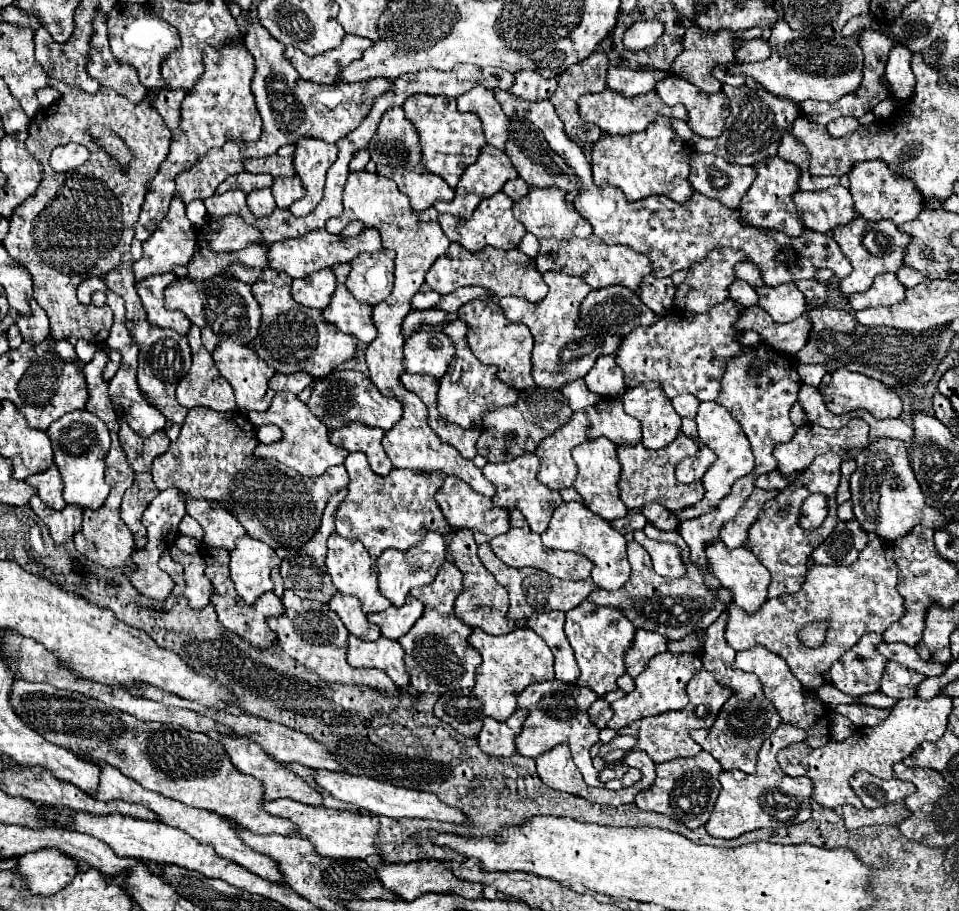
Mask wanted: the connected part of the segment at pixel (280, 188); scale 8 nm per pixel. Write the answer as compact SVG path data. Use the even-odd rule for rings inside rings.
M295 175L295 177L285 177L285 179L275 179L273 185L273 197L275 197L275 203L279 209L289 209L291 203L295 203L297 199L301 199L305 195L305 187L301 183L301 177Z

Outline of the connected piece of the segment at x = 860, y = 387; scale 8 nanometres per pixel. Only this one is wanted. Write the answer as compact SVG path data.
M837 369L833 373L827 373L819 385L819 393L823 395L823 401L829 407L829 411L835 415L849 413L855 409L865 409L877 419L891 419L891 417L899 417L901 409L903 409L901 395L897 391L891 391L881 381L869 379L863 373L853 373L847 369Z

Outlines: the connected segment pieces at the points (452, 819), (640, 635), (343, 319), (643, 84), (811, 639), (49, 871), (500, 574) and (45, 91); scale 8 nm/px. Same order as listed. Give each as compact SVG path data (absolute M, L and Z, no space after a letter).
M325 769L315 771L313 775L315 783L323 787L327 793L331 793L335 799L357 805L359 809L365 809L373 815L385 815L391 819L401 819L401 817L419 817L419 819L435 819L435 821L447 821L447 823L457 823L457 825L469 825L471 821L459 811L453 809L437 799L433 793L423 793L407 787L395 787L385 781L369 779L363 775L351 775L351 773L329 773Z
M639 629L635 633L635 643L629 649L629 655L625 655L627 673L631 677L637 677L641 671L645 671L645 667L647 667L651 657L667 651L667 643L669 643L669 639L665 635L649 633L645 629Z
M337 263L333 265L333 271L337 275L337 289L333 293L331 305L323 311L325 321L329 321L343 333L355 335L363 343L373 341L373 337L377 337L377 329L371 317L373 307L369 303L357 301L345 287L345 279L351 271L351 263Z
M609 67L607 85L611 89L617 89L619 93L625 93L625 97L635 97L641 93L655 91L655 85L667 75L669 73L663 73L661 69L653 69L653 67L641 67L641 69Z
M827 621L805 625L805 627L797 633L797 639L799 639L805 647L819 647L819 645L823 645L823 643L825 643L827 627L829 627L829 623L827 623Z
M41 849L21 855L17 869L25 877L31 893L53 895L73 881L79 873L79 863L59 849Z
M489 543L479 545L479 559L481 563L495 575L497 583L503 585L509 593L509 621L527 619L533 613L547 613L547 611L569 611L577 607L581 601L589 597L589 593L595 589L595 583L591 579L585 581L561 581L557 577L549 577L549 573L541 573L539 569L509 569L503 561L495 557Z
M43 87L43 89L39 89L35 95L37 95L41 107L49 107L51 103L55 103L55 101L61 97L61 93L59 93L55 87Z

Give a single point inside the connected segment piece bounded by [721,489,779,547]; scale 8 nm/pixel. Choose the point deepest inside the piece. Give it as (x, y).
(735, 531)

